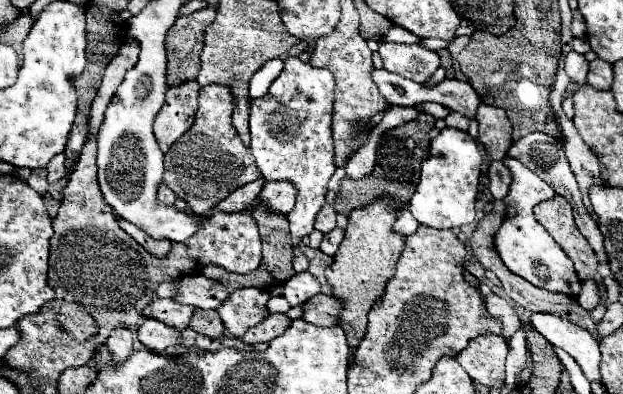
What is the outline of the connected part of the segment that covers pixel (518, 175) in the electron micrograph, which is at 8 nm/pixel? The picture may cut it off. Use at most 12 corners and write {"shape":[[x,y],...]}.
{"shape":[[504,157],[512,185],[494,237],[512,273],[578,297],[572,259],[534,219],[554,189]]}

